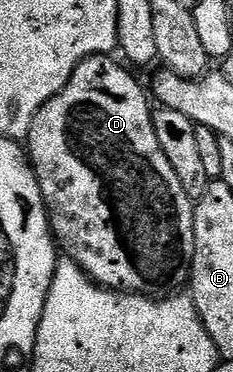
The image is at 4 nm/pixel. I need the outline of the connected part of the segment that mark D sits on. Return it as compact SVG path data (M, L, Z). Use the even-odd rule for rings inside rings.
M89 55L85 60L77 66L75 73L71 73L71 81L67 81L67 85L63 85L63 89L55 97L51 97L51 101L47 101L47 105L43 105L43 109L39 109L39 113L35 113L35 121L31 125L29 130L29 137L27 140L27 154L29 162L33 165L33 172L35 177L39 181L39 189L41 190L41 196L45 202L45 211L49 215L49 230L53 232L54 240L63 252L64 258L70 259L78 263L82 269L89 274L90 280L96 283L98 287L102 289L108 289L110 291L124 291L130 295L147 295L150 297L160 296L162 293L177 293L182 290L181 287L190 282L191 279L191 264L193 261L193 254L195 253L195 221L193 220L193 209L195 206L194 200L187 197L187 193L183 193L183 184L179 182L179 177L175 173L175 169L171 169L171 161L167 161L167 156L163 153L163 148L159 146L159 137L155 137L155 125L153 124L154 108L149 107L151 104L150 96L141 88L141 83L132 75L134 72L130 70L128 66L120 67L119 64L113 60L113 57L109 55Z

